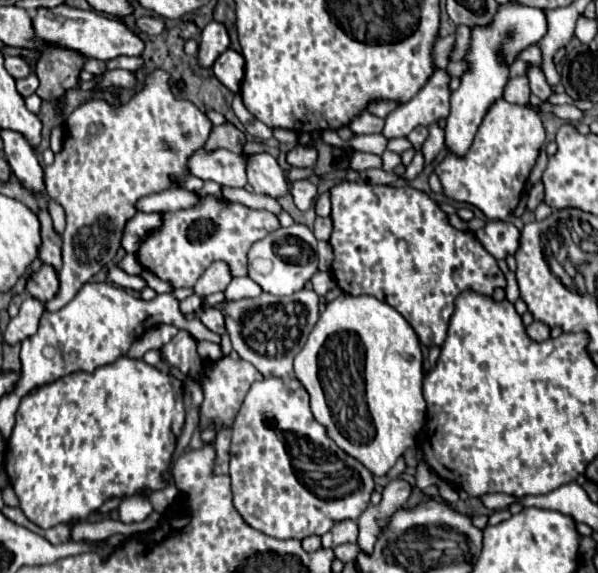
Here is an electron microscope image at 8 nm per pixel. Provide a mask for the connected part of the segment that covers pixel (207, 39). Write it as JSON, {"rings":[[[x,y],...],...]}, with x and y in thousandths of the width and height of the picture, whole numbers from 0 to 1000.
{"rings":[[[353,37],[339,58],[336,58],[336,75],[333,75],[333,110],[339,117],[353,117],[356,106],[383,82],[383,61],[373,40]]]}

